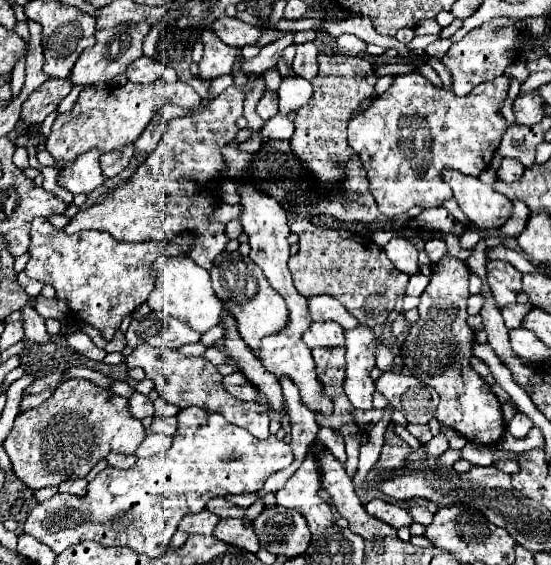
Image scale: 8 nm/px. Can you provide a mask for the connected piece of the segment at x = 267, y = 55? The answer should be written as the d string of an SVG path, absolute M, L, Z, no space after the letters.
M281 32L281 38L273 44L267 44L261 48L261 52L249 60L241 60L241 72L245 76L253 76L253 74L261 74L269 68L273 68L281 56L281 52L293 44L293 36L295 32Z

